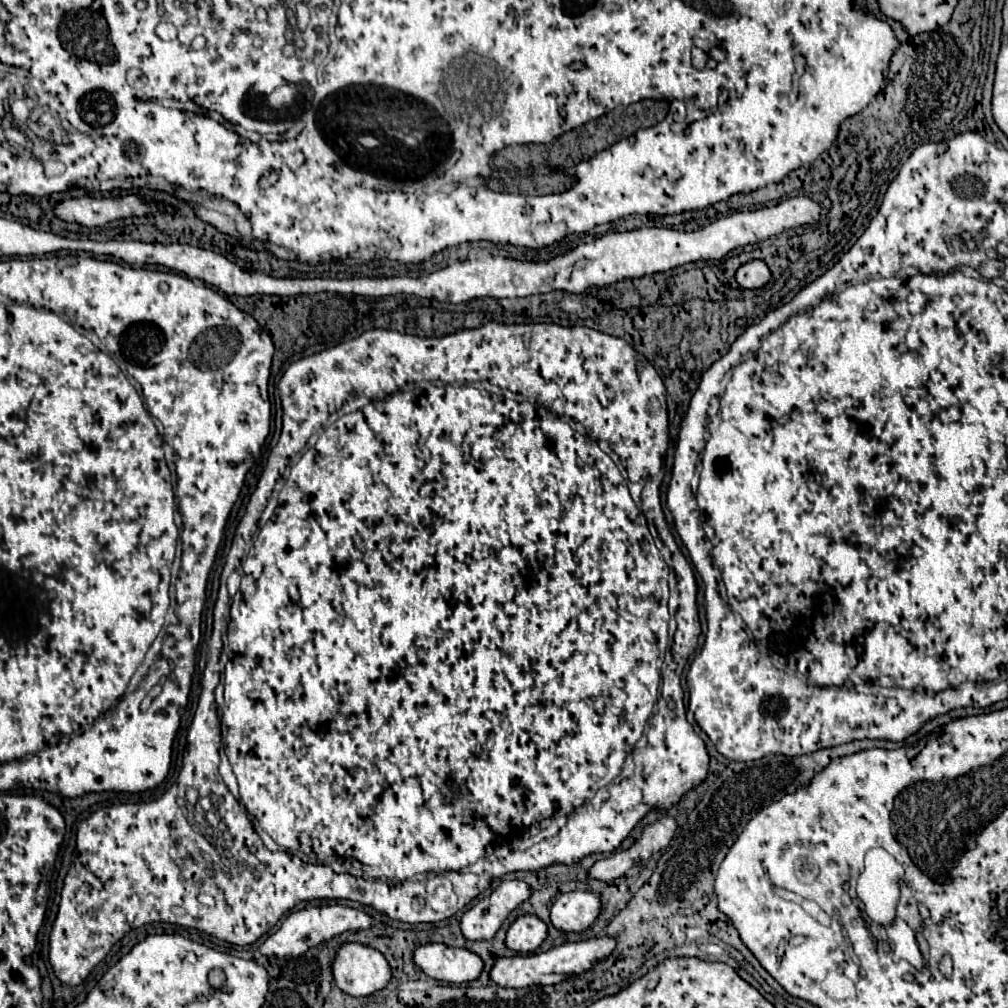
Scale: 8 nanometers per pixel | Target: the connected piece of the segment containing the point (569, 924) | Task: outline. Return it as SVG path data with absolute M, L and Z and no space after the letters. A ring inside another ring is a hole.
M567 892L551 906L551 924L561 932L583 932L595 922L599 906L593 892Z

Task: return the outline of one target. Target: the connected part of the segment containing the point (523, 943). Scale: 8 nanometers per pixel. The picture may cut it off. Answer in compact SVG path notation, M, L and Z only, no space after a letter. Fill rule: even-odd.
M523 914L509 926L505 944L515 952L529 954L535 952L545 938L547 938L545 922L541 922L537 916Z

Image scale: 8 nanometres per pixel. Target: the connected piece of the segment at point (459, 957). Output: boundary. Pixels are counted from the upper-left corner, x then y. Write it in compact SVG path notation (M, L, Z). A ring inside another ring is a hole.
M425 944L415 948L413 962L427 976L449 984L477 980L483 970L483 962L477 954L467 948L451 948L445 944Z

